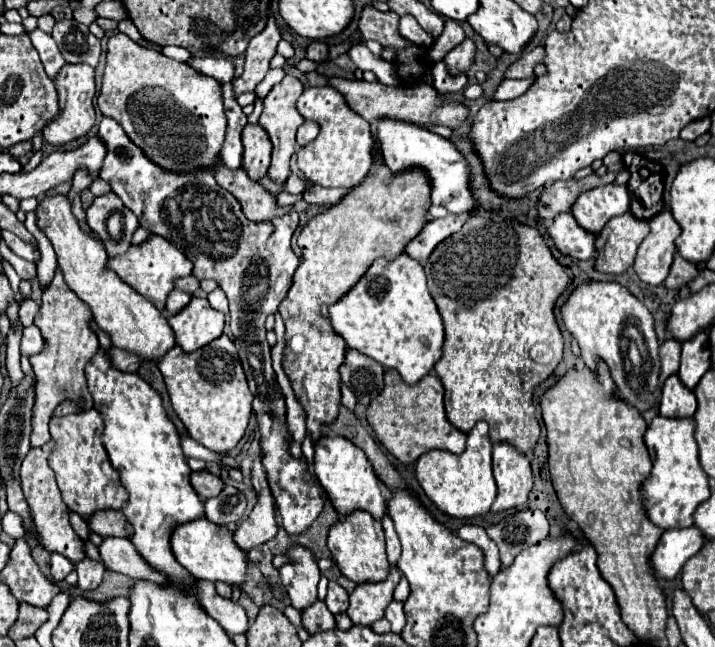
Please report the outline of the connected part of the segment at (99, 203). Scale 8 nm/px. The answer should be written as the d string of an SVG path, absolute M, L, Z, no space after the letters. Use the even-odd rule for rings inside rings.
M114 192L96 196L86 208L86 220L88 226L102 238L108 256L126 252L132 232L138 228L138 218Z

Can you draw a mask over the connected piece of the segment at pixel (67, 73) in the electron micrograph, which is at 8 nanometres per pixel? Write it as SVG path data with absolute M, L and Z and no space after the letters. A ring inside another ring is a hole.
M66 64L60 70L60 76L56 76L54 80L56 88L58 88L58 96L60 96L60 114L48 122L42 130L42 136L48 144L52 146L60 146L66 144L70 140L76 140L84 134L88 134L88 130L94 126L96 122L96 114L94 114L94 94L96 94L96 80L94 80L94 68L90 64Z

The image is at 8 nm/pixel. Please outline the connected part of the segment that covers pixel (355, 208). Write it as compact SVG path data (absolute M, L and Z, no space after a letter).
M376 146L368 176L338 204L314 216L298 234L302 260L294 274L292 288L280 304L280 314L286 324L284 368L296 398L306 410L306 424L314 440L320 436L320 426L330 424L338 416L338 368L346 354L344 338L332 332L332 324L322 316L320 308L334 304L348 288L352 288L378 256L396 258L404 246L422 232L426 226L426 212L432 206L430 194L432 184L422 168L392 172Z

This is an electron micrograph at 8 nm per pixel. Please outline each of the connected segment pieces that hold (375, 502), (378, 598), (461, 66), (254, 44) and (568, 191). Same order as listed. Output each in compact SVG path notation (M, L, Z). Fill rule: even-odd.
M322 434L314 442L314 472L340 516L346 516L354 510L368 510L372 516L376 516L376 520L382 520L386 512L386 498L378 486L380 480L376 478L376 472L366 454L350 440L344 436Z
M390 566L390 574L386 580L358 584L356 590L350 594L350 606L346 610L352 622L370 626L372 622L380 620L384 616L384 608L392 600L392 592L400 578L400 570L396 566Z
M466 38L462 44L458 44L456 48L452 48L446 54L444 62L450 68L450 72L466 72L466 70L470 70L474 56L476 56L476 44L474 44L474 40Z
M270 16L266 28L260 34L256 34L246 48L244 74L232 80L234 96L254 92L256 84L264 78L264 74L270 68L268 64L270 64L270 58L276 54L276 44L278 42L280 42L280 30L278 30L274 18Z
M590 174L582 180L576 180L576 178L570 178L570 180L560 180L560 182L554 182L550 188L546 188L542 194L540 194L540 200L538 200L538 216L540 218L554 218L556 214L560 212L570 212L572 204L576 202L576 198L586 192L586 190L592 190L596 186L604 186L604 184L610 184L614 178L612 174L606 174L606 176L596 176L596 174Z

